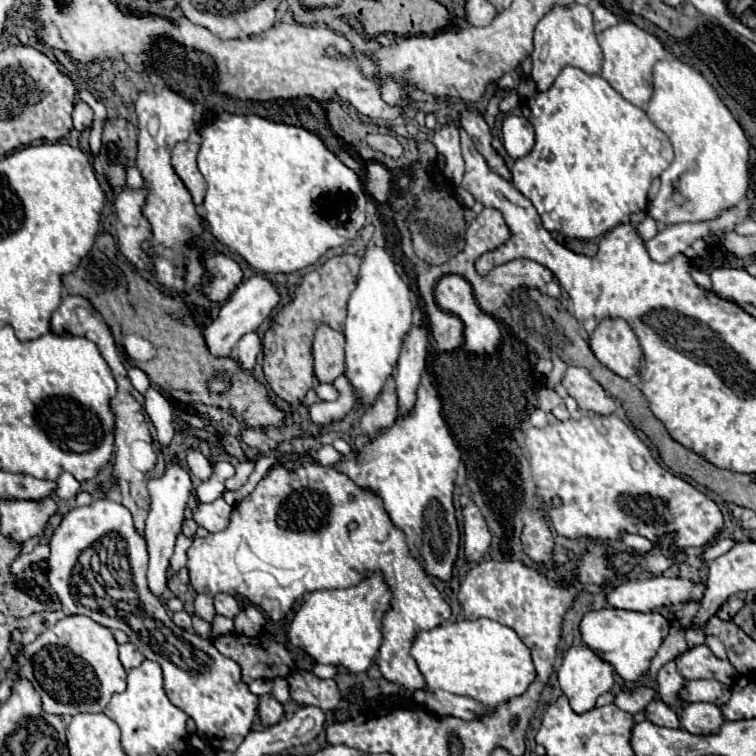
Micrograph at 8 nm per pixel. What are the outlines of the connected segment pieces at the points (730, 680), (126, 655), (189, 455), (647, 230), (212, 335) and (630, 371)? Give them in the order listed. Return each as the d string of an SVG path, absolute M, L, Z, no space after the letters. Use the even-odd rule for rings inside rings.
M696 646L692 650L688 650L686 654L678 656L676 660L680 674L686 680L700 680L700 678L712 678L718 680L726 686L734 684L734 676L736 670L728 660L720 660L712 654L712 650L708 646Z
M126 642L126 644L120 646L120 662L124 664L126 670L140 666L144 660L146 660L144 654L142 654L138 648L134 648L132 642Z
M188 448L186 450L186 464L190 468L190 474L194 474L200 480L206 480L212 474L212 462L200 450Z
M646 216L646 220L638 224L638 234L642 236L642 240L654 238L656 236L656 222L650 216Z
M252 276L244 282L238 284L238 288L234 290L234 294L230 296L228 302L224 302L220 316L216 320L212 320L206 330L204 330L204 338L206 344L210 348L210 352L214 356L230 356L234 344L246 334L246 332L254 332L270 314L272 310L280 304L280 292L276 290L276 286L262 278L262 276Z
M604 318L590 336L590 348L594 356L618 376L622 378L638 376L642 348L626 320Z

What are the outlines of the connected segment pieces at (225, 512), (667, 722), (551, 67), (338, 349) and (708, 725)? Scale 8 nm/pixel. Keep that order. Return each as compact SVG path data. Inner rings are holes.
M218 498L212 504L198 504L192 512L196 524L206 528L208 532L226 530L230 524L230 516L232 516L232 506L226 504L224 498Z
M654 698L648 706L646 706L646 718L658 726L666 726L666 728L680 728L680 720L676 716L676 712L664 704L660 698Z
M554 6L534 30L534 50L532 50L532 80L538 90L550 88L554 78L564 66L576 66L586 74L598 74L602 68L602 48L596 40L592 26L592 12L588 6Z
M322 324L314 336L314 374L324 384L334 384L344 374L344 334L336 332L328 324Z
M694 702L686 704L682 712L682 728L690 734L718 734L724 716L716 704Z

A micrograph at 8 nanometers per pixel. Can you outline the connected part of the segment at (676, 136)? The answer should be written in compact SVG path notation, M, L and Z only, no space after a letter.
M678 58L660 60L654 64L654 92L648 102L648 118L670 138L674 146L674 162L660 176L660 192L656 200L650 202L648 214L664 224L680 224L680 222L704 222L718 218L724 210L734 208L740 200L746 198L746 190L750 186L748 176L748 138L732 112L720 100L712 84L690 64L680 62Z

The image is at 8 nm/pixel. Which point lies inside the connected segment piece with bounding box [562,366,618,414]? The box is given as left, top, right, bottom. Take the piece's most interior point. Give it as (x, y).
(590, 396)

